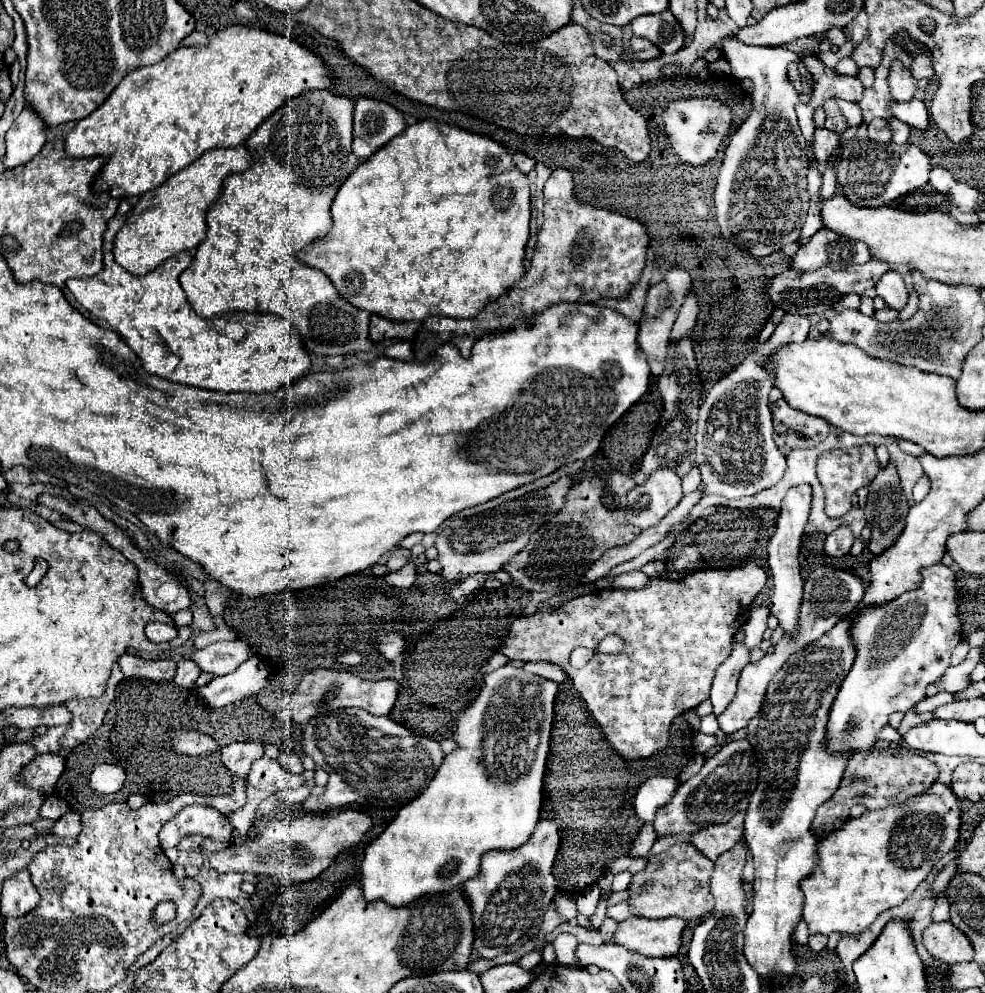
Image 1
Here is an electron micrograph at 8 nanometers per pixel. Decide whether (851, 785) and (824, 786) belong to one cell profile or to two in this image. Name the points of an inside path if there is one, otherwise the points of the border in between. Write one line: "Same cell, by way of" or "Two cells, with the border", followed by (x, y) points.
Two cells, with the border (818, 841), (817, 837), (813, 834), (814, 817), (818, 807), (828, 801), (838, 790), (849, 757)

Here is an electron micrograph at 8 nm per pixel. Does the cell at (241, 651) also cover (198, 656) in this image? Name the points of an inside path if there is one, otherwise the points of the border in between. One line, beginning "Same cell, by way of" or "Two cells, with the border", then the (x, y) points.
Same cell, by way of (232, 650)

